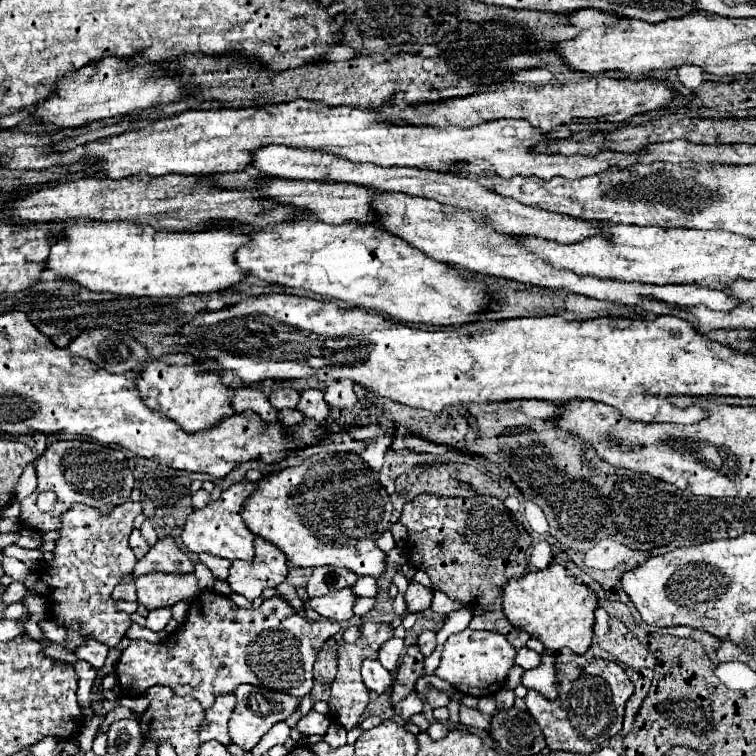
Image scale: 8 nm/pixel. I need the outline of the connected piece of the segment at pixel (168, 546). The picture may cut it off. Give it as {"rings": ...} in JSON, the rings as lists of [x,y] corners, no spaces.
{"rings":[[[164,538],[164,540],[158,540],[142,560],[138,560],[132,572],[132,580],[136,580],[138,576],[146,572],[182,574],[182,572],[192,572],[192,570],[194,570],[194,564],[188,560],[188,556],[182,554],[182,550],[174,544],[172,538]]]}

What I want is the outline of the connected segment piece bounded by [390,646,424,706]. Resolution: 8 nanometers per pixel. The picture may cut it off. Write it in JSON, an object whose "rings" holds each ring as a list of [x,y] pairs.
{"rings":[[[410,646],[398,666],[396,682],[394,682],[392,694],[390,694],[390,704],[396,706],[400,700],[404,700],[408,694],[412,694],[414,684],[422,674],[424,674],[424,656],[420,654],[420,650],[416,650],[416,646]]]}

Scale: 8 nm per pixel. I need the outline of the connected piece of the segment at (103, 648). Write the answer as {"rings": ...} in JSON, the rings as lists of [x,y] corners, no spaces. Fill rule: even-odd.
{"rings":[[[88,640],[80,646],[80,650],[76,650],[76,656],[80,660],[90,662],[94,668],[102,668],[106,662],[106,654],[108,654],[108,646],[96,640]]]}

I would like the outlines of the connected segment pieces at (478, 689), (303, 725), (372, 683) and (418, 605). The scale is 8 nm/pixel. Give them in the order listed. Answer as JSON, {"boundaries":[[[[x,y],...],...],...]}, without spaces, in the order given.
{"boundaries":[[[[462,630],[458,634],[452,634],[442,650],[440,666],[434,670],[434,674],[448,684],[452,684],[458,692],[470,694],[476,698],[484,696],[494,696],[500,688],[506,684],[508,670],[514,664],[516,650],[512,644],[498,632],[488,632],[488,630]]],[[[310,710],[306,716],[300,718],[300,722],[294,726],[294,730],[298,730],[300,734],[304,736],[310,736],[310,734],[324,734],[326,728],[330,724],[330,718],[328,716],[322,716],[314,710]]],[[[366,658],[362,662],[362,680],[366,688],[378,694],[390,688],[390,672],[380,664],[380,660],[374,660],[374,658]]],[[[410,582],[408,590],[404,592],[404,600],[406,600],[406,612],[422,612],[432,602],[432,590],[422,584]]]]}

